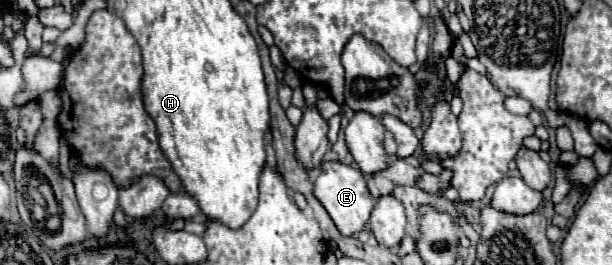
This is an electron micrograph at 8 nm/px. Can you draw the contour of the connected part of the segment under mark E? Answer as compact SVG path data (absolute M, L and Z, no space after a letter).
M339 161L323 163L323 171L315 181L313 193L321 201L321 205L327 209L327 213L331 215L331 219L337 225L341 235L357 235L359 231L363 231L363 227L367 225L367 221L371 217L373 205L375 205L375 201L369 195L363 173L359 169L353 169L351 165L339 163Z

